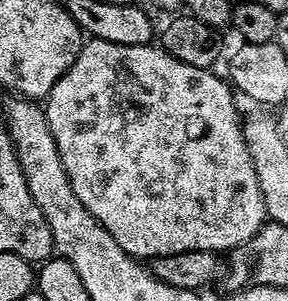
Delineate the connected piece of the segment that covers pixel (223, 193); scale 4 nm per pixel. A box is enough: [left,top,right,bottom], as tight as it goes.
[46,38,267,261]

